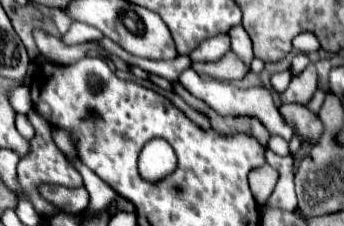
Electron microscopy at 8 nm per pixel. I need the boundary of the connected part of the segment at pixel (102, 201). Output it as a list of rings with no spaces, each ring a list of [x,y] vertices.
[[[67,158],[69,162],[71,162],[71,166],[73,168],[77,168],[79,172],[81,172],[81,176],[83,176],[83,188],[89,192],[89,196],[91,196],[91,202],[89,202],[89,208],[91,210],[103,210],[105,206],[107,206],[107,202],[111,202],[111,198],[115,198],[115,192],[103,182],[103,180],[99,180],[85,164],[81,164],[79,160],[75,160],[75,158]]]

